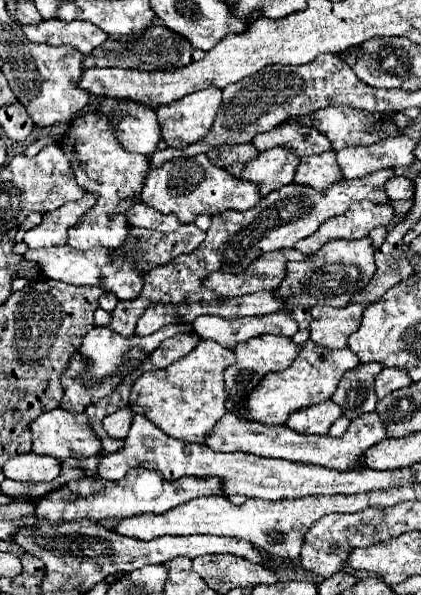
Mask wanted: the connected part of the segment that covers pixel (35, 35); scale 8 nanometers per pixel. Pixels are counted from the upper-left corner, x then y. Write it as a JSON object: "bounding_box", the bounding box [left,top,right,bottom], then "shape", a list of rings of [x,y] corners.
{"bounding_box":[23,18,107,56],"shape":[[[51,18],[33,26],[23,26],[23,32],[29,42],[43,42],[51,46],[71,44],[83,56],[91,54],[91,50],[95,50],[107,40],[107,34],[103,34],[103,30],[99,30],[93,22],[85,20],[63,22],[59,18]]]}

